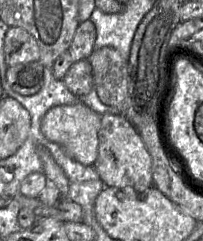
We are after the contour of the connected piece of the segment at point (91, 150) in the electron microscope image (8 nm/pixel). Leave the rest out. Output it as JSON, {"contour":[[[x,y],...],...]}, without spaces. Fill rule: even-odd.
{"contour":[[[79,101],[72,105],[59,105],[49,109],[41,121],[41,131],[49,141],[60,145],[72,159],[91,166],[95,164],[98,156],[100,122],[101,115]]]}

